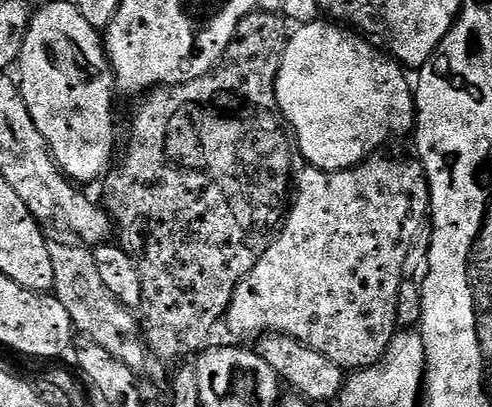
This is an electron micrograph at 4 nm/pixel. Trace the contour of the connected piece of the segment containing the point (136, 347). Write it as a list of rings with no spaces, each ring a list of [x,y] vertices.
[[[78,242],[66,243],[70,244],[50,244],[54,275],[52,292],[68,310],[75,333],[96,342],[96,346],[104,346],[104,350],[108,350],[112,358],[124,362],[124,366],[128,366],[139,377],[160,375],[164,368],[163,361],[156,359],[146,345],[139,317],[131,309],[124,307],[120,298],[116,298],[116,294],[108,290],[108,286],[104,286],[93,251]]]

